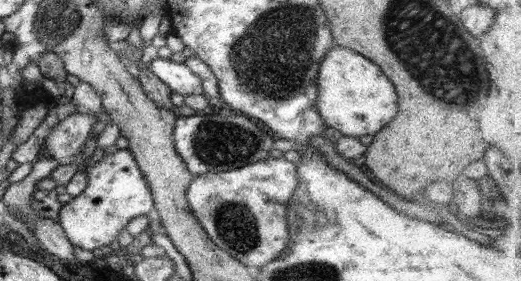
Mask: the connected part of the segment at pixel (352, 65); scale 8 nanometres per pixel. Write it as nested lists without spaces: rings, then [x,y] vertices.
[[[336,45],[320,62],[317,82],[317,110],[327,127],[345,136],[360,138],[388,126],[398,114],[399,95],[379,65],[351,48]]]

